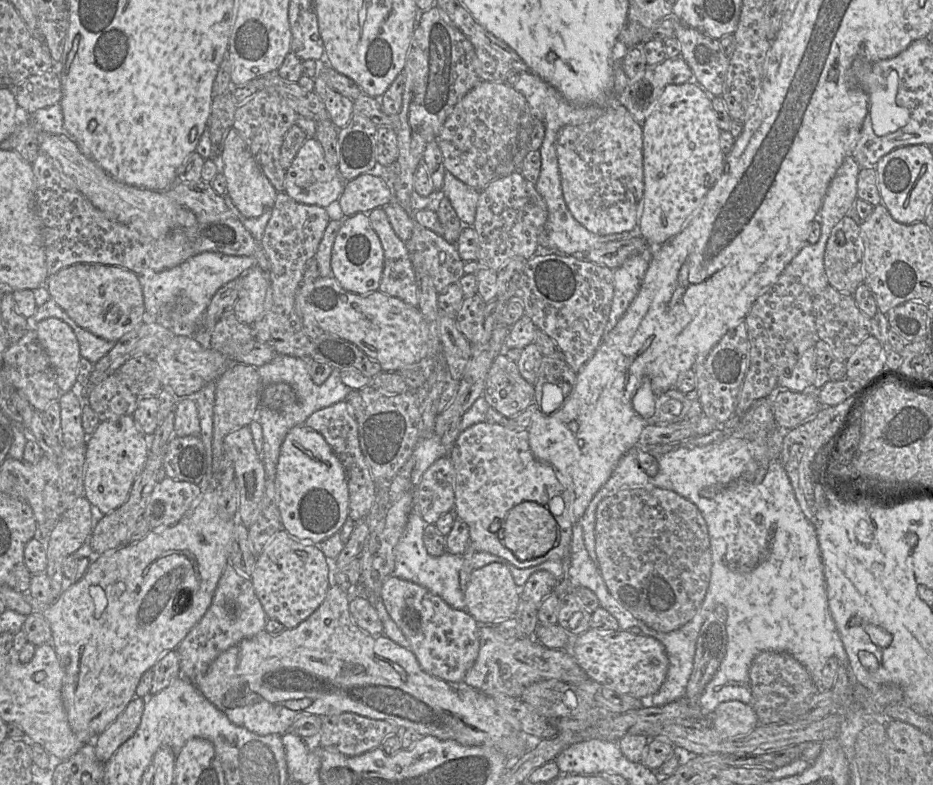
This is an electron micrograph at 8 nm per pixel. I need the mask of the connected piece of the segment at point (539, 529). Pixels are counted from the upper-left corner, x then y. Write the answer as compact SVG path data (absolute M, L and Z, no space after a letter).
M534 501L514 506L504 522L504 545L521 561L546 555L560 535L556 516Z

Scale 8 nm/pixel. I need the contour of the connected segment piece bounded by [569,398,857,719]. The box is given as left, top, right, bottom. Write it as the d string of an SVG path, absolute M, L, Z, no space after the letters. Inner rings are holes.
M763 398L757 400L754 405L744 414L742 417L736 417L736 408L735 408L735 419L732 421L731 424L728 425L720 425L722 427L722 430L724 432L724 438L720 441L716 441L707 445L703 446L697 446L697 447L685 447L681 446L677 449L674 449L672 451L669 451L663 455L661 455L658 458L659 463L659 472L654 477L650 477L645 473L645 471L639 466L639 463L637 459L632 456L631 454L625 454L620 461L618 462L617 466L615 467L613 473L611 474L608 481L598 490L598 492L595 494L593 499L591 500L590 504L587 507L587 510L582 517L581 520L576 522L573 525L573 532L572 532L572 541L570 545L570 554L571 554L571 567L570 567L570 580L571 580L571 590L574 591L575 588L579 587L586 587L593 591L596 596L599 599L600 607L606 609L612 616L616 618L616 620L619 623L619 630L623 631L629 631L632 627L636 626L640 629L641 633L643 635L655 638L658 640L665 648L665 652L668 657L669 665L667 674L665 677L664 682L662 683L660 689L656 694L654 694L648 701L647 706L653 706L653 707L661 707L668 705L672 702L675 702L677 700L680 700L681 698L685 697L686 693L686 687L688 680L690 678L690 675L693 670L693 664L694 664L694 656L696 652L696 644L697 639L699 636L700 629L708 616L714 612L714 608L717 605L724 605L727 609L727 620L725 622L725 628L727 633L727 645L726 645L726 652L725 656L721 662L721 665L715 674L714 678L710 681L708 685L706 685L705 689L703 690L702 694L699 697L699 707L704 717L710 718L711 715L714 712L715 708L727 701L739 701L744 704L748 704L751 706L752 704L752 694L751 694L751 688L750 688L750 679L749 679L749 670L751 663L753 659L764 651L774 651L774 652L780 652L780 653L788 653L792 657L794 657L799 663L801 663L807 672L809 673L812 681L814 682L815 686L818 685L822 669L826 663L826 661L830 657L836 657L839 660L839 666L843 665L847 668L849 679L850 679L850 685L856 684L857 681L855 679L855 676L853 672L851 671L849 667L849 660L847 653L845 651L844 645L841 641L840 635L837 631L836 625L834 620L832 619L832 616L830 614L829 606L828 606L828 599L827 599L827 593L826 593L826 586L825 586L825 577L824 577L824 568L821 558L821 553L819 549L818 539L816 535L815 528L813 524L805 517L803 514L797 500L794 494L794 490L792 488L792 485L790 483L789 477L783 467L783 464L781 462L781 442L783 438L783 432L784 430L780 430L774 421L773 412L771 411L771 400L770 398ZM635 486L653 486L658 487L662 489L667 489L676 492L680 496L686 498L687 500L694 503L697 508L702 513L707 527L708 527L708 533L710 537L710 544L711 544L711 555L712 555L712 570L711 570L711 578L709 587L705 596L705 599L701 605L700 610L698 613L693 617L691 621L686 623L681 628L669 632L669 633L662 633L657 632L651 628L649 628L645 623L642 621L636 619L630 612L628 612L625 608L623 608L611 595L609 592L605 581L600 573L599 570L599 561L596 553L595 548L595 525L596 525L596 512L597 507L599 503L606 498L609 495L612 495L619 491L622 488L629 488L629 487L635 487Z

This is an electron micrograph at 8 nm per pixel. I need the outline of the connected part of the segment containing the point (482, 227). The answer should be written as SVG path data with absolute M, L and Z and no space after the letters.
M520 170L495 179L480 191L473 228L478 235L478 260L487 268L498 271L505 262L515 256L530 259L538 251L538 236L548 217L547 205L534 184L527 181Z

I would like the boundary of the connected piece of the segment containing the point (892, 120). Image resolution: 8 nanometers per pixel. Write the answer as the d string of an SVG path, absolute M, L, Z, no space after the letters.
M890 72L886 79L886 85L869 95L868 114L874 133L878 136L897 131L909 120L909 111L896 105L897 90L897 72Z

